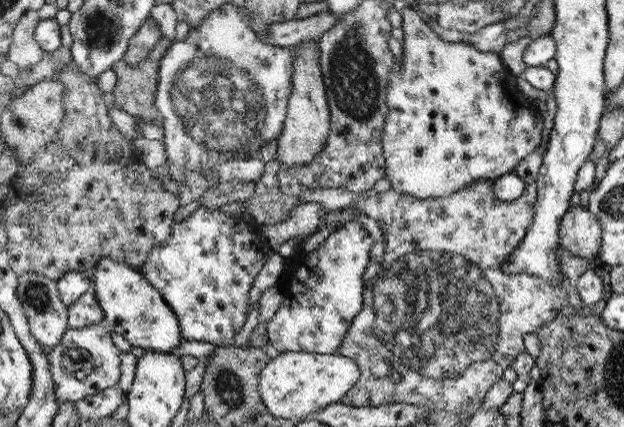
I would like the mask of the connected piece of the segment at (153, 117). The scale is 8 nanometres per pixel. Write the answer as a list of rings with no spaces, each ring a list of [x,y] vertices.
[[[161,37],[145,61],[139,62],[139,64],[127,64],[125,60],[121,59],[113,64],[117,82],[115,90],[111,91],[109,97],[114,107],[130,113],[141,121],[163,126],[159,121],[159,109],[155,104],[155,94],[158,92],[159,64],[162,63],[163,56],[166,55],[170,44],[171,42],[167,38]]]

